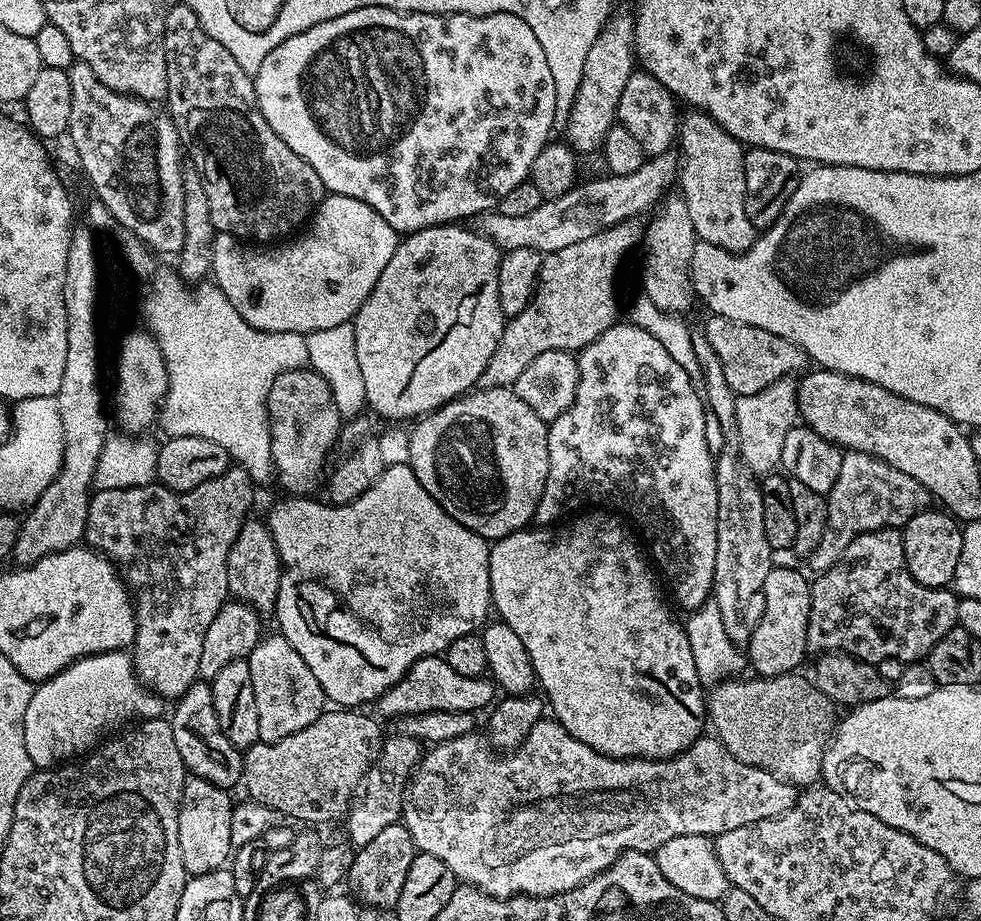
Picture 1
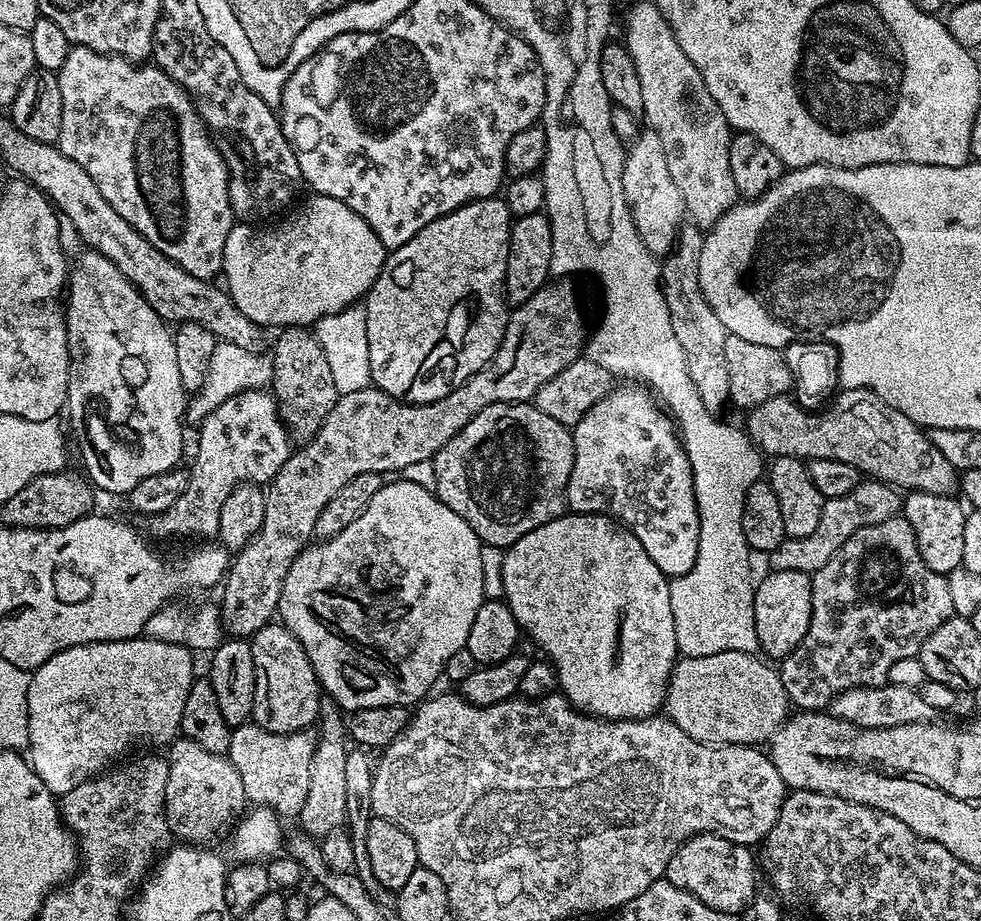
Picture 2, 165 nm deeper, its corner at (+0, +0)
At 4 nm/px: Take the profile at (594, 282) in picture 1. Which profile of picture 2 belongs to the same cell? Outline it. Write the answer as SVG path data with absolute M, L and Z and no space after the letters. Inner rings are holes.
M549 282L544 285L530 302L511 309L508 324L504 328L504 337L490 362L478 370L465 384L458 386L446 398L433 404L406 404L386 394L381 388L369 386L362 390L354 390L354 394L346 394L337 399L334 410L326 418L326 422L318 430L318 434L310 443L297 447L289 455L287 462L278 470L266 488L266 506L262 526L258 534L248 542L245 548L235 553L230 564L230 571L223 581L224 601L219 601L222 628L229 637L251 638L267 624L273 623L280 607L280 595L286 574L293 560L304 551L313 539L318 522L318 514L322 514L322 506L350 482L350 478L358 478L358 474L400 474L404 467L414 462L432 460L454 434L458 434L486 406L491 404L523 404L535 397L537 390L554 374L566 370L574 361L581 359L586 348L586 328L580 317L580 304L572 293L568 282Z

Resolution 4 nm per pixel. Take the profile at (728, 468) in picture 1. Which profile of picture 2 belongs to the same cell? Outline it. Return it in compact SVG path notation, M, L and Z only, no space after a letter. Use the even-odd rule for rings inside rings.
M691 222L680 225L676 236L676 244L672 251L663 257L660 265L660 289L666 302L666 310L670 314L670 326L674 330L674 338L678 338L678 346L686 358L686 370L690 370L690 382L694 382L694 390L698 390L698 398L702 398L702 406L713 414L720 414L724 403L729 403L730 378L726 378L726 338L730 333L718 322L718 314L706 302L704 291L700 285L700 259L705 233Z

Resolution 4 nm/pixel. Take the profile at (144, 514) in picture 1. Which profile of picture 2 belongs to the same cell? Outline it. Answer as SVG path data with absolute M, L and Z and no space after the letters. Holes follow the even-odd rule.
M271 391L239 392L226 398L222 406L204 417L202 427L186 490L174 506L147 517L149 537L157 536L160 540L171 536L215 537L220 531L220 511L226 498L230 498L230 490L245 482L270 482L289 458L288 429L280 419Z

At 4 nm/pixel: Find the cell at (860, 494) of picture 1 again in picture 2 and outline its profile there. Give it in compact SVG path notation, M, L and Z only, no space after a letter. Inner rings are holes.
M871 478L861 479L850 494L842 498L825 500L822 506L822 518L818 521L818 526L814 534L810 534L804 540L789 540L778 545L774 551L767 553L768 568L773 572L785 572L794 570L795 572L807 572L809 574L822 570L826 562L860 528L874 526L878 522L886 522L891 516L897 515L902 508L902 496L891 484L884 483L883 480L874 480Z

